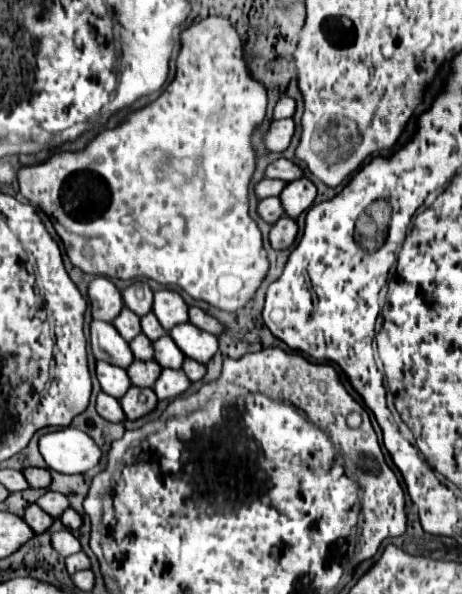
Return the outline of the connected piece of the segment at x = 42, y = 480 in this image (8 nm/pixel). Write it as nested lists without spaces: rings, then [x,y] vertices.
[[[28,466],[28,468],[22,468],[22,474],[24,474],[24,478],[28,480],[28,484],[32,488],[48,488],[48,484],[52,480],[50,472],[44,470],[44,468],[32,468],[32,466]]]

